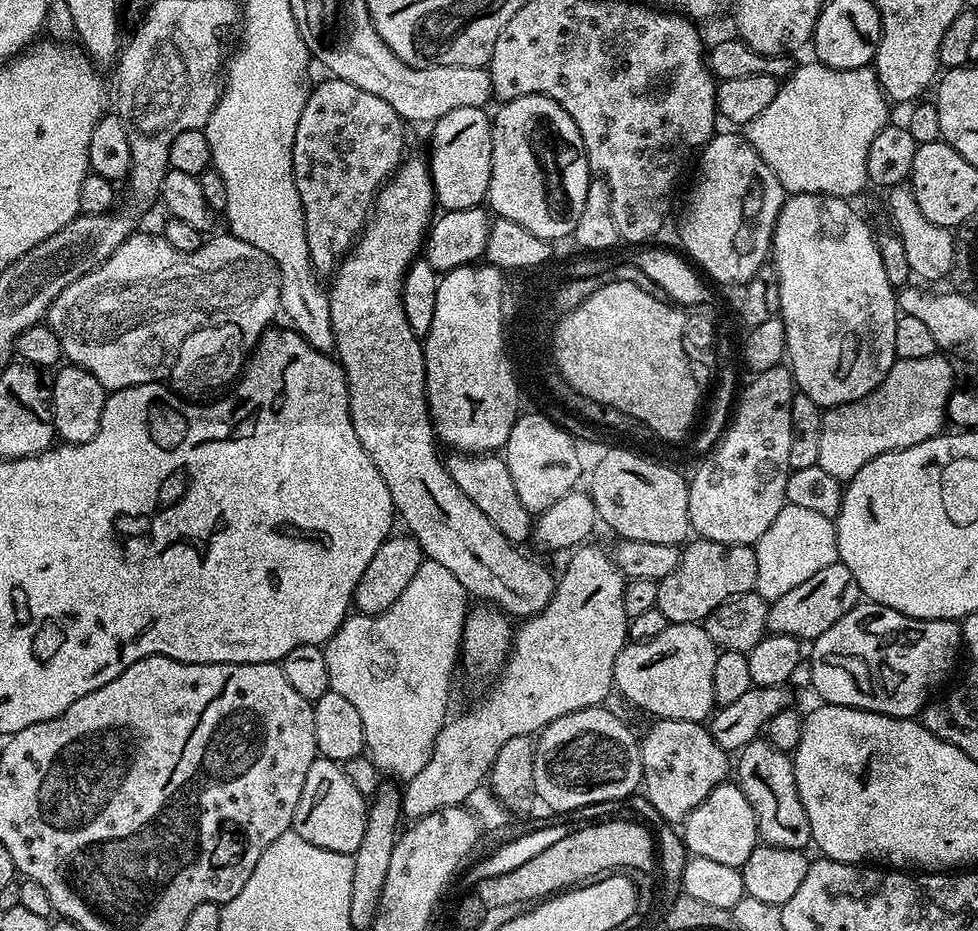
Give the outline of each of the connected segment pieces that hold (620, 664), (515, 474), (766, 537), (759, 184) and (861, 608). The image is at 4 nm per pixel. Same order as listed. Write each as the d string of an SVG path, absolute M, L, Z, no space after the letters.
M703 623L699 624L668 624L666 630L662 630L662 634L654 634L654 638L649 640L634 640L625 644L624 648L618 654L618 658L614 658L614 678L612 679L615 691L621 692L630 703L636 708L641 708L644 712L649 712L649 717L659 718L662 720L698 720L707 721L711 717L714 709L717 707L714 698L714 662L718 655L718 649L714 642L711 641L710 635L704 629Z
M526 412L517 415L510 438L504 443L502 459L510 470L510 478L514 478L514 490L518 490L522 506L539 514L579 485L576 483L580 480L580 452L576 449L576 437L561 428L553 417L551 420L540 412Z
M789 503L778 510L778 518L770 522L770 530L756 540L754 547L758 558L758 578L754 591L767 602L782 598L782 594L794 590L794 586L807 582L813 574L818 574L818 570L826 570L826 566L840 559L834 521L814 510L805 510L803 506Z
M741 133L713 135L699 149L700 162L680 228L683 251L689 259L711 280L722 284L743 286L753 279L767 263L771 255L773 231L778 214L786 199L786 193L777 175L762 161Z
M861 602L855 604L846 614L842 614L842 618L838 618L838 622L834 622L834 626L830 626L830 630L826 630L826 634L822 634L817 640L811 641L810 648L812 648L810 659L813 666L813 682L810 688L812 692L816 691L821 696L819 699L823 703L861 708L867 712L877 712L883 716L912 718L923 713L925 704L929 703L930 697L933 695L931 692L951 674L952 667L956 664L956 655L959 652L961 655L962 652L962 628L955 620L919 620L918 618L903 616L898 610L890 610L881 604Z

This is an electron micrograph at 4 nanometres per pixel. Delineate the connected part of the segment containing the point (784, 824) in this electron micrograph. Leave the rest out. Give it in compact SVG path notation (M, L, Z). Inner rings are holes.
M757 738L740 749L738 759L740 765L737 768L735 765L734 776L742 794L746 794L746 802L750 802L750 810L754 810L759 839L773 848L807 849L812 844L810 818L806 818L806 806L802 806L798 794L791 755L774 746L771 740Z

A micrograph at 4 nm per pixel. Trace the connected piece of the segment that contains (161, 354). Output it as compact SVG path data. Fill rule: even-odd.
M231 234L213 235L212 241L204 242L193 253L180 253L167 244L163 235L140 235L129 236L106 262L78 278L78 282L70 282L48 307L46 324L57 335L63 359L94 374L105 390L163 381L183 342L200 328L232 323L261 337L275 321L272 319L280 312L280 271L271 258L250 246L250 242L242 242Z

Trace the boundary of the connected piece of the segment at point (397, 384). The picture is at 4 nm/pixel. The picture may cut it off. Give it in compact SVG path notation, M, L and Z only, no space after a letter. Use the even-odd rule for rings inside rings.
M405 159L400 167L395 172L390 180L384 185L376 196L375 205L371 210L370 219L364 225L358 243L354 248L340 261L339 267L336 268L334 275L331 277L332 289L327 289L328 301L330 302L330 322L334 326L334 338L336 339L336 350L334 353L335 359L340 361L340 365L344 368L346 374L346 382L348 383L348 401L350 402L350 418L354 426L354 434L358 434L358 442L362 442L362 450L366 450L366 454L370 454L370 462L374 462L374 466L378 466L378 474L382 474L382 482L386 482L386 490L390 490L390 498L396 507L396 515L399 523L404 523L407 531L418 542L418 546L424 551L425 557L434 562L438 562L438 566L446 566L446 570L450 570L450 574L454 574L454 578L458 578L458 582L462 582L462 586L468 592L469 597L478 599L480 602L487 602L489 605L495 606L501 612L509 617L527 618L538 614L542 610L546 610L546 606L550 602L550 598L554 598L554 590L556 589L557 577L552 576L552 572L548 568L543 568L538 561L528 561L523 556L521 549L512 541L506 539L502 534L502 530L498 530L498 526L494 526L494 522L490 522L490 518L486 518L486 514L482 514L482 510L478 510L478 506L474 506L474 502L470 502L470 498L466 498L466 494L462 494L462 490L458 490L458 482L454 482L454 478L450 478L445 461L440 460L440 456L436 453L436 444L438 445L438 437L434 431L434 425L431 415L428 410L428 393L424 387L424 346L421 337L414 334L414 330L410 330L410 322L406 322L406 310L402 310L402 282L404 275L413 260L421 255L424 241L428 234L428 229L434 219L434 211L437 207L436 195L434 194L434 186L432 185L432 172L428 169L427 159L411 160Z

